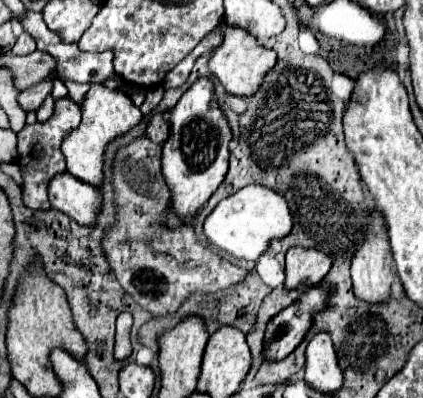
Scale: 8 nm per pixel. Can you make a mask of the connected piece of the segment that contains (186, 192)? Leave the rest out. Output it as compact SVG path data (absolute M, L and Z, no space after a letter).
M208 78L196 80L170 114L170 136L162 144L162 174L172 198L164 224L176 230L186 218L196 216L222 184L228 170L228 142L232 140L232 134L222 110L218 108L214 86Z

